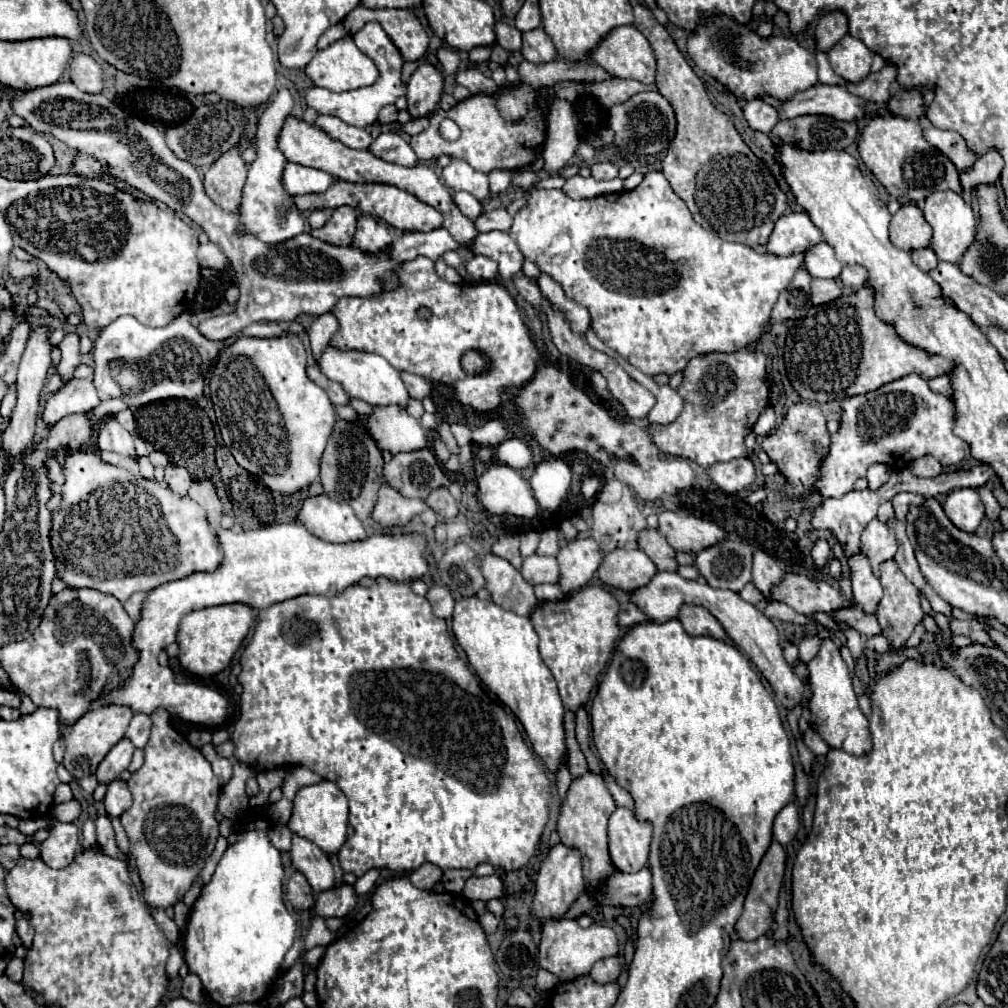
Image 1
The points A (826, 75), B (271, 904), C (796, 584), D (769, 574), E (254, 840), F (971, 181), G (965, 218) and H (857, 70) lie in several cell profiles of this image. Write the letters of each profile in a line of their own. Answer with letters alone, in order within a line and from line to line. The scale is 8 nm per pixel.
A
B E
C
D
F
G
H

